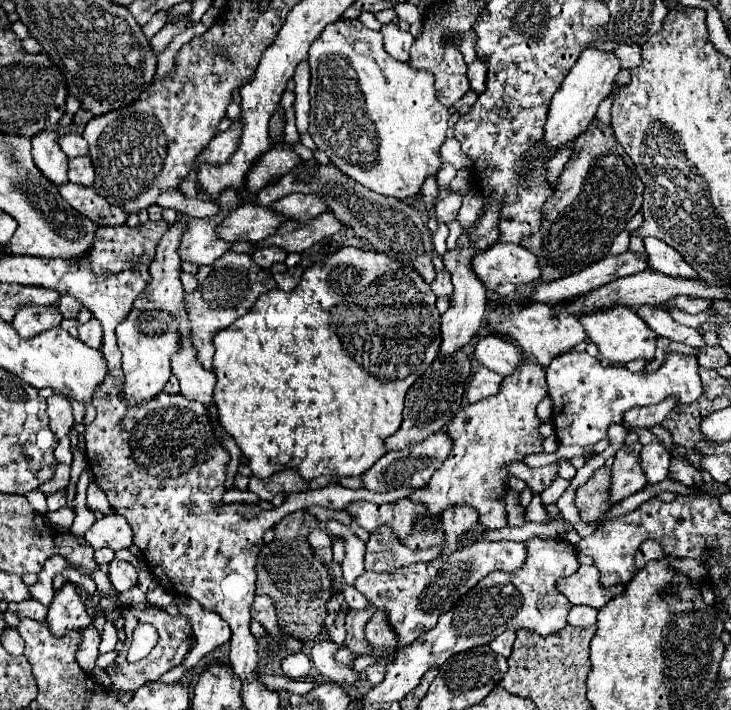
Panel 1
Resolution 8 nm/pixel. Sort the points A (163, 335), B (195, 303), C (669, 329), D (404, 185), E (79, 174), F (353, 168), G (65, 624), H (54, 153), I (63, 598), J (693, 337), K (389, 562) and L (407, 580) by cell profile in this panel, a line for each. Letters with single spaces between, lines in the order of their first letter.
A
B
C J
D F
E
G I
H
K
L

